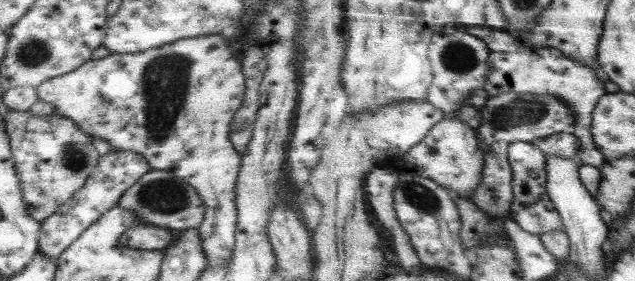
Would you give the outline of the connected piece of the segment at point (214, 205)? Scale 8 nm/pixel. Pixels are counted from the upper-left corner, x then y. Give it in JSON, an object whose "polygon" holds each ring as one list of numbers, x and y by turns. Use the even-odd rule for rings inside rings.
{"polygon":[[219,35,196,36,194,38,179,39,178,41,167,43,160,47,147,49,136,53,110,53,100,59,90,59,84,62,80,67,77,67,70,73,59,75,41,83,38,87,38,99,52,103,55,107,54,113,71,119,81,130,92,138,99,137,105,139,111,146,118,150,135,151,147,159,150,167,154,170,162,170,172,172,176,177,183,179,189,183,202,198,205,213,202,223,197,227,199,236,202,242,202,247,209,263,217,263,217,261,229,261,232,257,232,248,235,246,235,233,237,224,237,207,236,207,236,180,241,166,241,154,232,145,229,138,230,124,232,123,236,110,241,106,246,93,245,75,241,71,241,62,239,58,238,47,227,41,225,37],[188,125,196,125,196,133,186,133,186,141,180,141,178,131,186,129]]}

